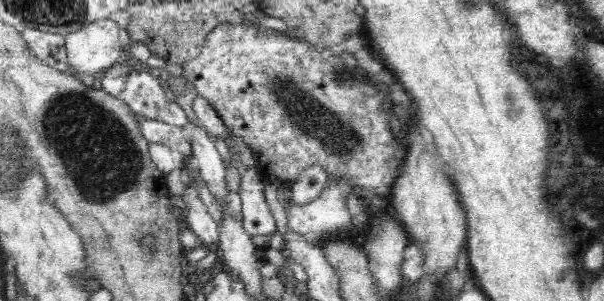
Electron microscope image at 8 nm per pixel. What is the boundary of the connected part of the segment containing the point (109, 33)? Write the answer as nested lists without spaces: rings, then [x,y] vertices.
[[[105,17],[92,20],[79,30],[67,33],[65,46],[74,70],[94,78],[121,61],[119,30],[115,20]]]

